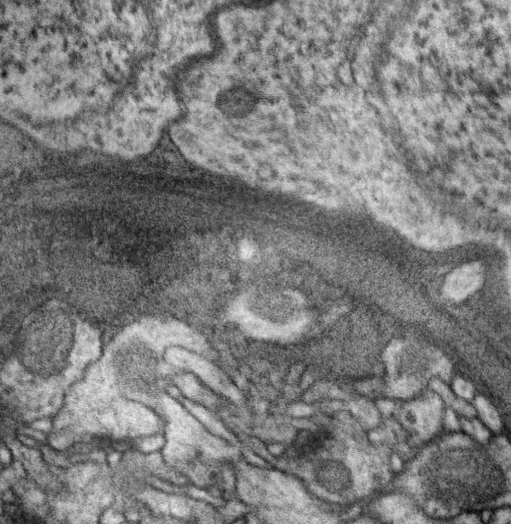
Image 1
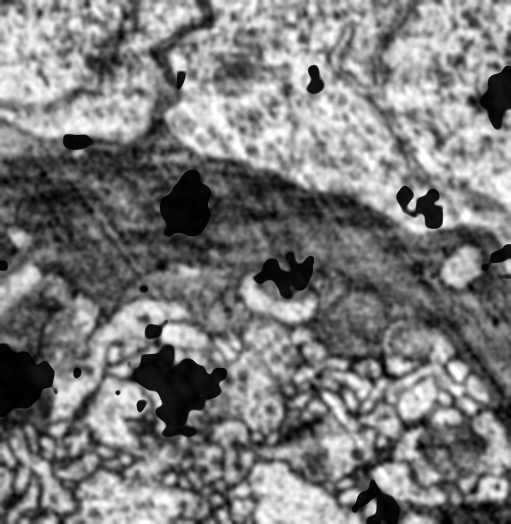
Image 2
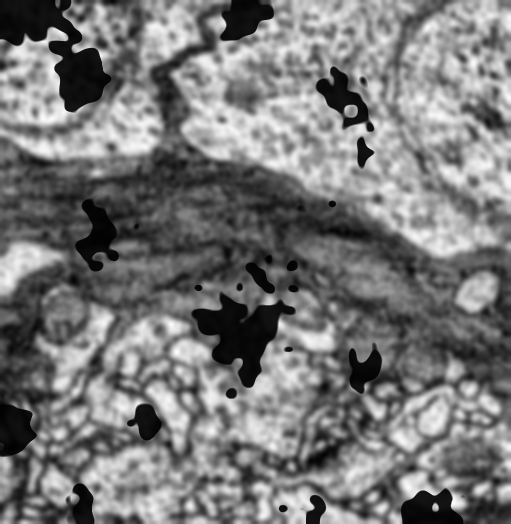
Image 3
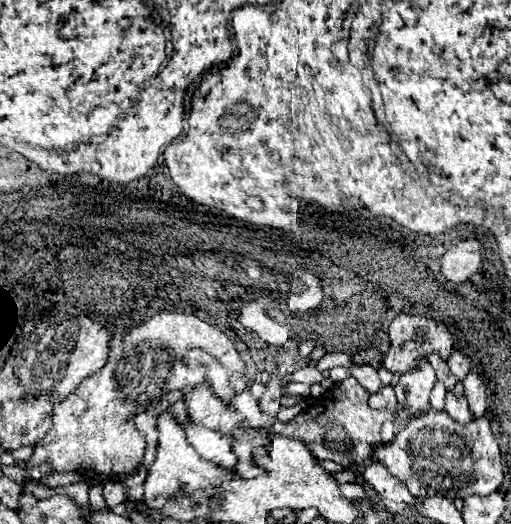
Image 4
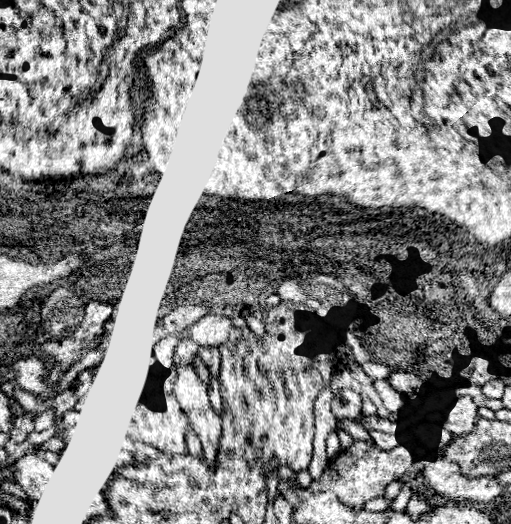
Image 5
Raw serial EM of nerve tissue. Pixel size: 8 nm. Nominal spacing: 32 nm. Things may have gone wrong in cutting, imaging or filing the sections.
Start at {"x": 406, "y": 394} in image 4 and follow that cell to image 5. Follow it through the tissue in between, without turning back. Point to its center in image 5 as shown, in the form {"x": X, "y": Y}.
{"x": 458, "y": 418}

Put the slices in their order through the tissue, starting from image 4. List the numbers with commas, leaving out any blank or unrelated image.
4, 1, 2, 3, 5

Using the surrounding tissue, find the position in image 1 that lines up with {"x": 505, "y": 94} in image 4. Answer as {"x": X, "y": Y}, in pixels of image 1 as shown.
{"x": 510, "y": 107}

